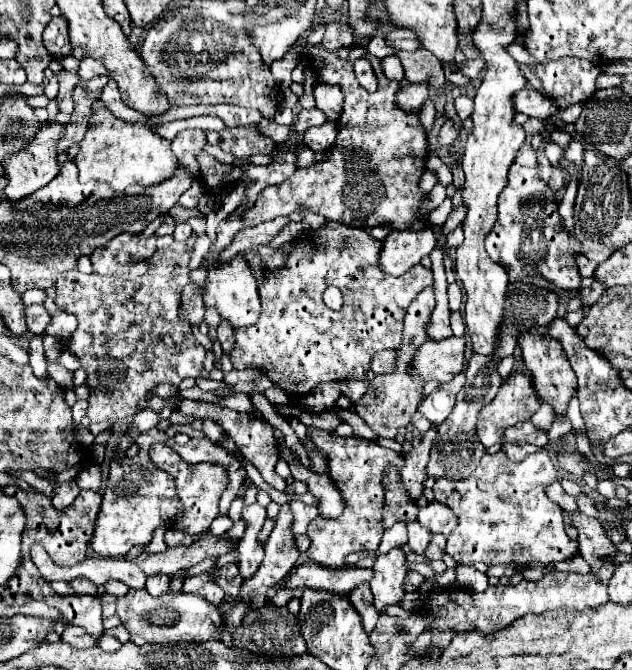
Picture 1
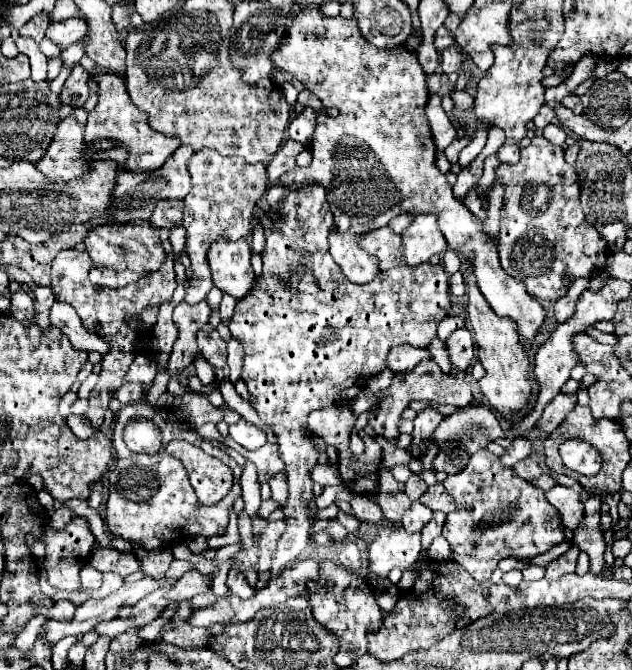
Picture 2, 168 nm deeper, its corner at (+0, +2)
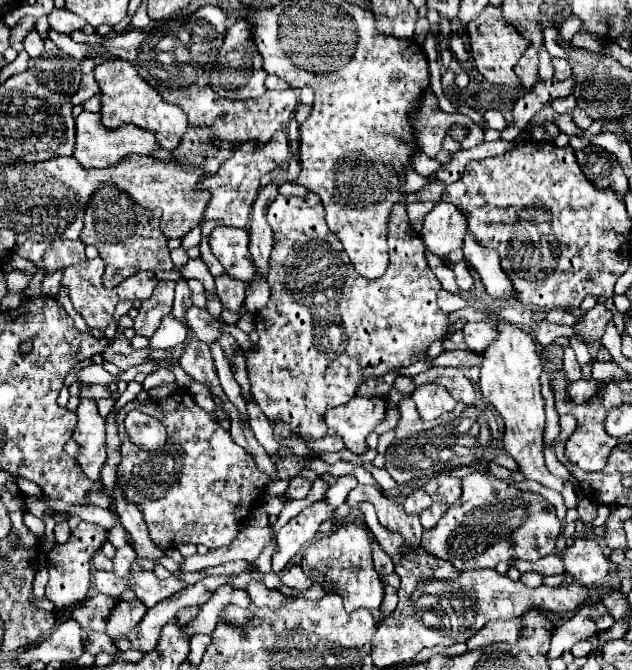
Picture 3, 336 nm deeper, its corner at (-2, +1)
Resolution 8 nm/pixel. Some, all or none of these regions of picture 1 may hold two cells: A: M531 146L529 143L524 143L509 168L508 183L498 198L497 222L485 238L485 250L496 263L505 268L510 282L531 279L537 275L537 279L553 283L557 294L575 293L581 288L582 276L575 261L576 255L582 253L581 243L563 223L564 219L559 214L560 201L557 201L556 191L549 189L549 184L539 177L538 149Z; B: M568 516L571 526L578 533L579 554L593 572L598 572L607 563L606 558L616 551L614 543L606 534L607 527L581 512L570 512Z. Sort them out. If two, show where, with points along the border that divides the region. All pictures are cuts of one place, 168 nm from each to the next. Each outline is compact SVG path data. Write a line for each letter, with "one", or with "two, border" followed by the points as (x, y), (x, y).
A: one
B: one

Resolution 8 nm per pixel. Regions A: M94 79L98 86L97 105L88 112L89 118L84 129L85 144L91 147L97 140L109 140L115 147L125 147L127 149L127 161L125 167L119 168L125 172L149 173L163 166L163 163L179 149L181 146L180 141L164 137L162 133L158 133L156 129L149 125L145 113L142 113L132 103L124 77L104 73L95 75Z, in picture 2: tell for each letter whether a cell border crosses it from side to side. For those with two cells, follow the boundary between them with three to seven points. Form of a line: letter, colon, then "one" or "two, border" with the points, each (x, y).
A: one

